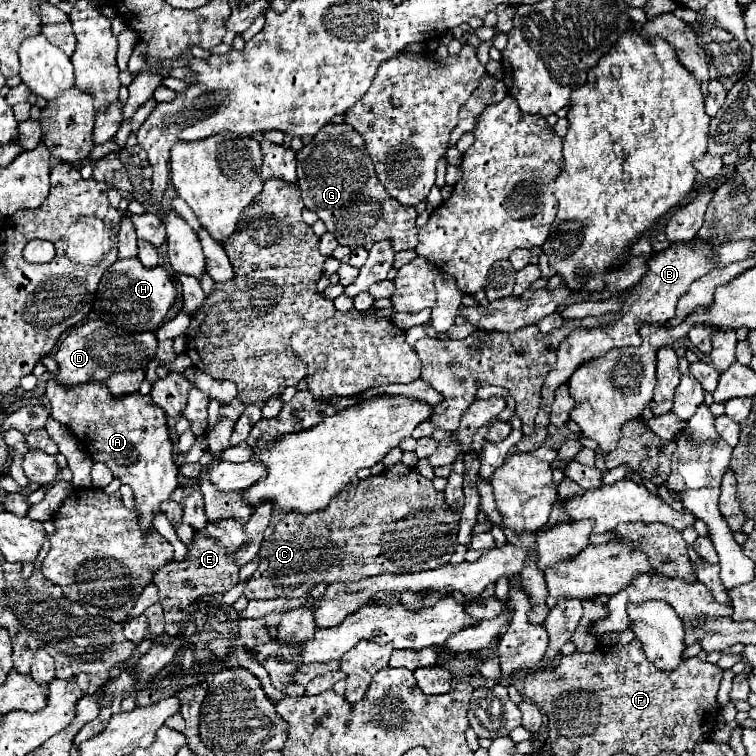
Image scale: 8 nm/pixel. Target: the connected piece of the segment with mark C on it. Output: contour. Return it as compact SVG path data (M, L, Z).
M395 463L391 469L385 469L379 475L373 475L369 479L359 481L359 485L347 485L341 495L337 495L327 509L317 511L317 513L285 513L281 517L281 521L273 527L273 533L269 539L265 539L261 543L259 549L259 567L253 573L253 577L247 581L245 585L245 597L247 599L275 599L275 597L305 597L311 593L313 585L317 583L335 583L335 581L359 581L363 577L373 577L379 573L405 573L405 571L427 571L427 569L435 569L441 567L445 563L449 563L451 553L457 547L457 523L459 523L459 515L455 515L453 511L449 511L447 503L445 503L445 495L443 491L437 491L433 487L433 483L429 479L425 479L417 469L407 467L405 463Z

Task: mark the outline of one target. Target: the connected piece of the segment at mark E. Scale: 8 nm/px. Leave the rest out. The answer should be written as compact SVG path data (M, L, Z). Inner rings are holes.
M221 519L217 525L209 523L205 531L195 533L195 541L189 547L185 561L181 563L171 561L155 573L153 583L159 587L159 597L164 611L164 631L167 635L178 635L181 631L181 624L188 615L185 607L191 606L191 603L195 603L205 595L221 595L239 581L235 551L245 543L247 535L243 525L233 519Z

